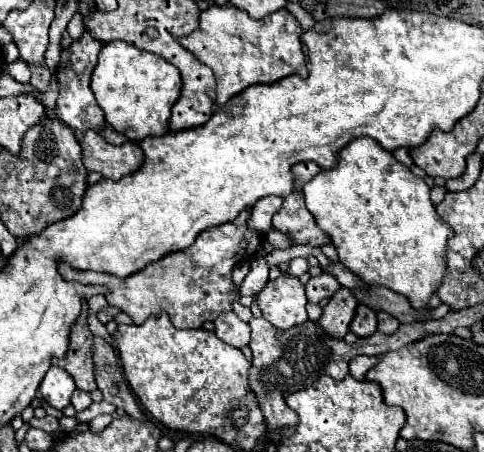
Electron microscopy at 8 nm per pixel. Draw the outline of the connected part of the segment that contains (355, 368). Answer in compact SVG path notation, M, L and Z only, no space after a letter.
M371 355L371 357L355 357L349 367L351 367L351 375L355 379L365 379L365 373L373 367L373 361L377 361L377 355Z

